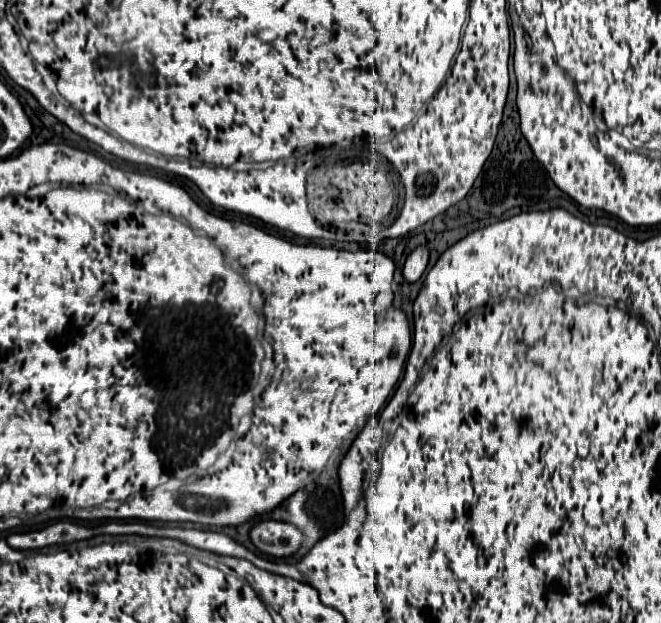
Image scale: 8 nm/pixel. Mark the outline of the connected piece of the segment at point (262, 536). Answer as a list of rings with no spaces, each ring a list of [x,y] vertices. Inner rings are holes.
[[[261,520],[251,530],[251,542],[273,558],[297,556],[303,534],[291,524],[277,520]]]

